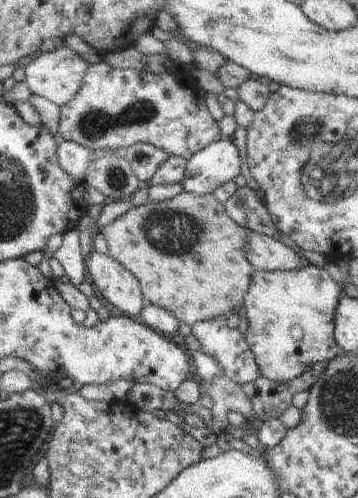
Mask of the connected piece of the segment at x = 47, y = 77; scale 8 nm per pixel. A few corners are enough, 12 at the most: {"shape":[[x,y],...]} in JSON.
{"shape":[[70,46],[49,48],[24,67],[32,93],[62,106],[90,65]]}

